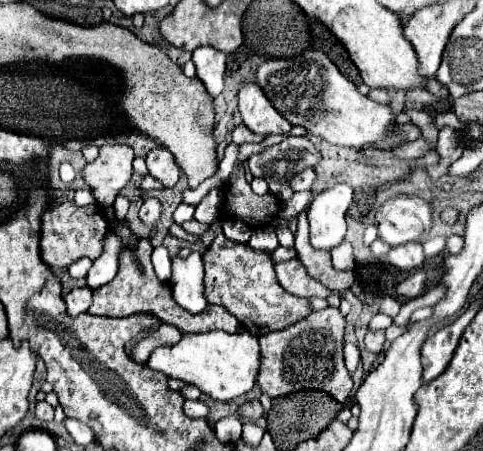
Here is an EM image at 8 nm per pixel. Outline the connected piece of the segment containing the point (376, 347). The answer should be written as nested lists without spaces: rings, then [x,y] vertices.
[[[368,331],[364,343],[366,343],[366,351],[380,353],[384,347],[384,331]]]

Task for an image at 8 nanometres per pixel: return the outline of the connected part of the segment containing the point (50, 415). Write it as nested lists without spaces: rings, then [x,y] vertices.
[[[46,401],[36,403],[36,417],[42,421],[52,421],[54,419],[54,407],[48,405]]]

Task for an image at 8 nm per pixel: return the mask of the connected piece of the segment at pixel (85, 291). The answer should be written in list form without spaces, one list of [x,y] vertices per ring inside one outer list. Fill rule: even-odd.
[[[88,287],[72,289],[66,295],[66,305],[68,305],[68,315],[72,315],[72,317],[86,313],[88,307],[92,305],[92,289],[88,289]]]

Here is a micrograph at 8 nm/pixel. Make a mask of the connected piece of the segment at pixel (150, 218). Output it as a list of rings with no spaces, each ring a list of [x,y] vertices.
[[[146,197],[142,207],[140,207],[140,219],[144,225],[154,225],[158,223],[160,219],[160,211],[162,211],[162,205],[156,197]]]

